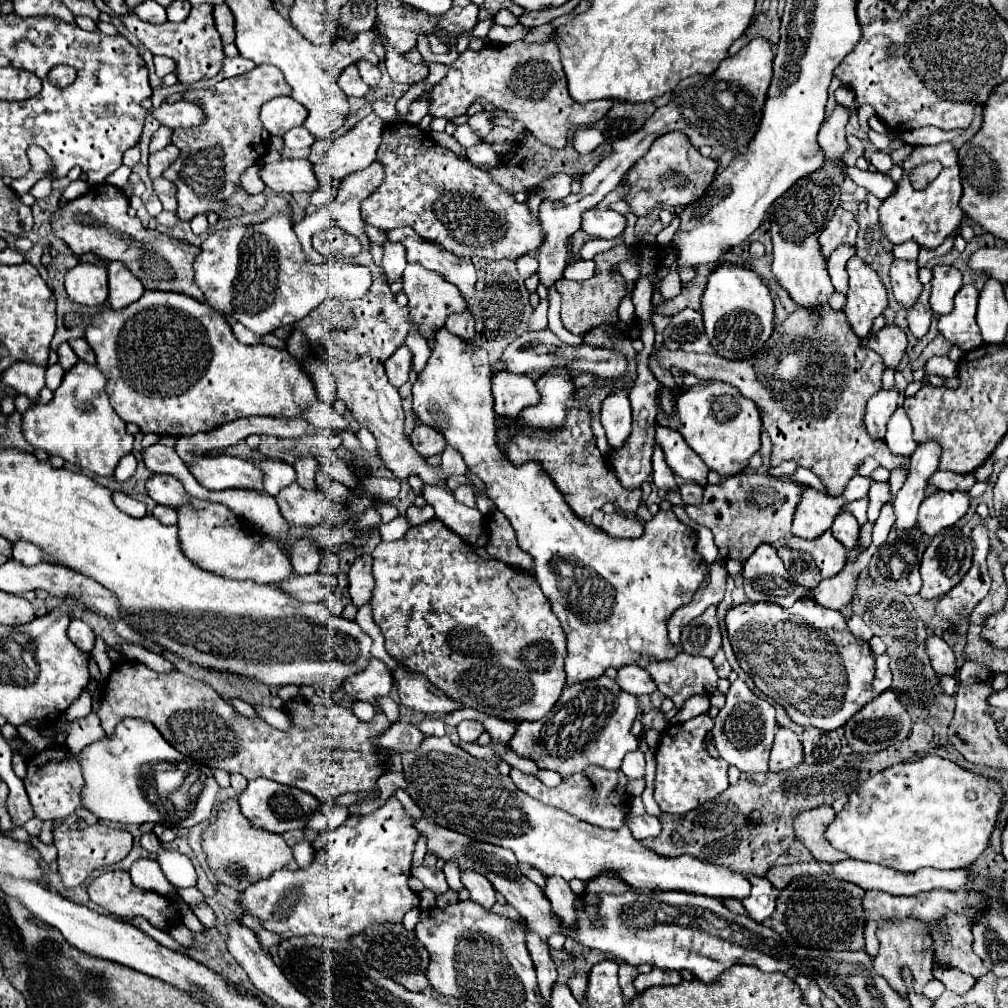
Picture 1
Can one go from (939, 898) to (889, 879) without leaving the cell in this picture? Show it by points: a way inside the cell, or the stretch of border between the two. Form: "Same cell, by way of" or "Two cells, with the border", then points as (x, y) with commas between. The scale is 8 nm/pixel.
Two cells, with the border (865, 892), (878, 890), (890, 893), (890, 895), (912, 896), (918, 893), (930, 892), (934, 889), (957, 891), (958, 889), (970, 888)

